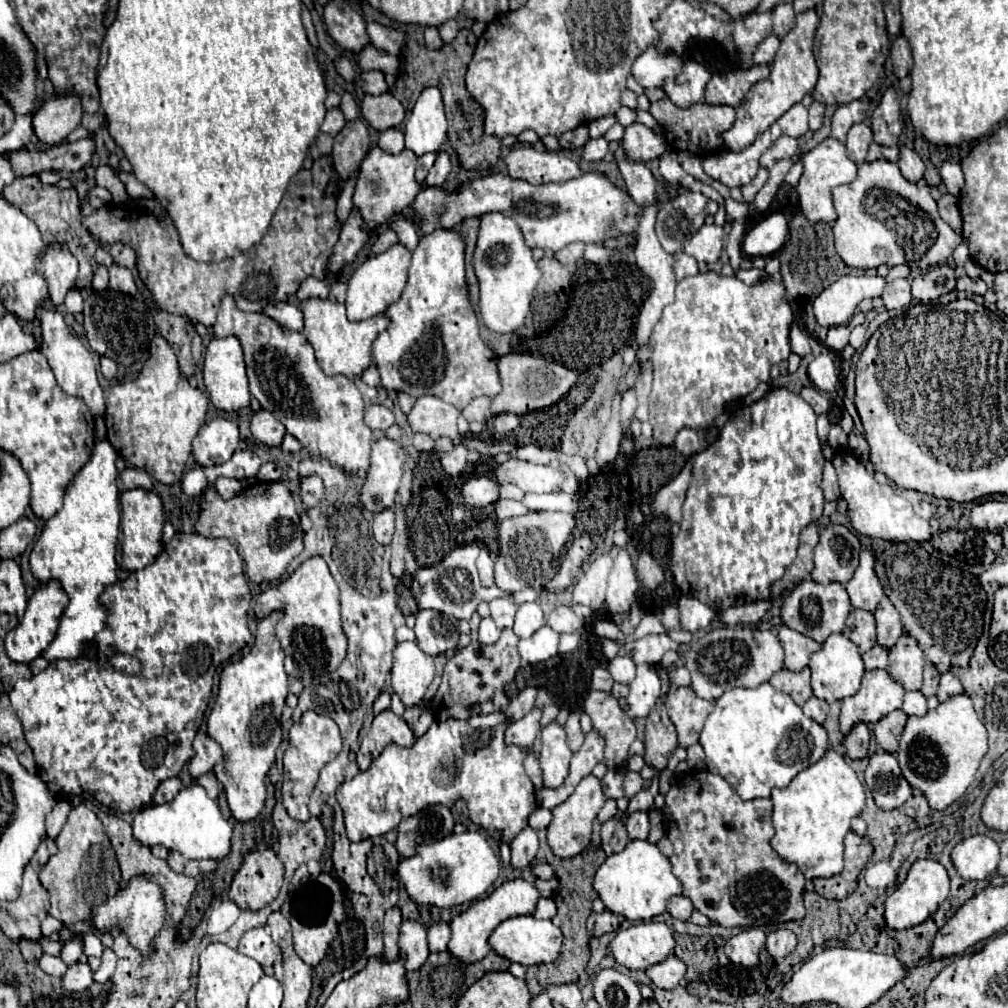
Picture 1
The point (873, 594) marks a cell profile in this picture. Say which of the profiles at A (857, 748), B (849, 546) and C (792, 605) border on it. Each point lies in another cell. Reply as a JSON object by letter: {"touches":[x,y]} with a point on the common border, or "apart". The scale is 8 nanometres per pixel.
{"A":"apart","B":{"touches":[856,567]},"C":{"touches":[848,596]}}

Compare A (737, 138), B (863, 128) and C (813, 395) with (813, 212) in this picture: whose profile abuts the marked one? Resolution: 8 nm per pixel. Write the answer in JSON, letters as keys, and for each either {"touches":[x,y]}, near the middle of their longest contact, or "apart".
{"A":"apart","B":{"touches":[849,156]},"C":"apart"}

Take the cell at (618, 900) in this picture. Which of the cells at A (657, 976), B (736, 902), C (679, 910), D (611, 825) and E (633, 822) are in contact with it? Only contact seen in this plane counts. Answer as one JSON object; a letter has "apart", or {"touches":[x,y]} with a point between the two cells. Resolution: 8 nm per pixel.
{"A":"apart","B":{"touches":[675,875]},"C":{"touches":[670,898]},"D":{"touches":[620,850]},"E":{"touches":[638,839]}}

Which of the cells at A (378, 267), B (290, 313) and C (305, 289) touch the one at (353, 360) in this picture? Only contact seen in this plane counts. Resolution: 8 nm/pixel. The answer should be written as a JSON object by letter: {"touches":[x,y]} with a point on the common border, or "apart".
{"A":{"touches":[359,320]},"B":{"touches":[302,313]},"C":{"touches":[310,298]}}

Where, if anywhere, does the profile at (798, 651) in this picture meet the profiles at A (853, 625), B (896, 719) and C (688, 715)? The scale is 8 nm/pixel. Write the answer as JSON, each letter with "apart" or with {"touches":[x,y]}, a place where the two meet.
{"A":"apart","B":"apart","C":"apart"}

